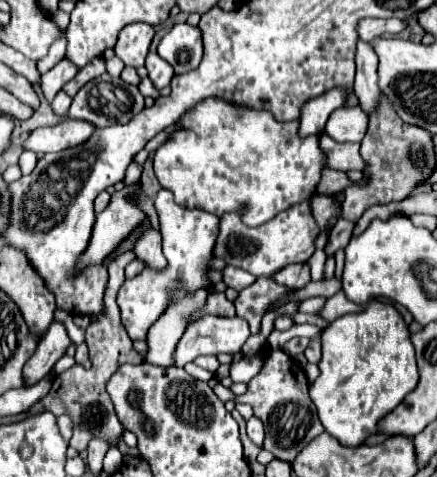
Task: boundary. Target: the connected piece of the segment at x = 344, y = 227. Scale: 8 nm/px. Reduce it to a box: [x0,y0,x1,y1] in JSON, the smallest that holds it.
[325,219,355,257]

